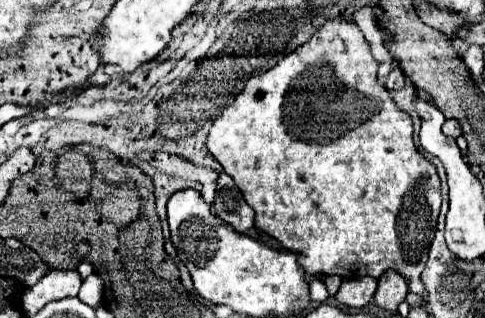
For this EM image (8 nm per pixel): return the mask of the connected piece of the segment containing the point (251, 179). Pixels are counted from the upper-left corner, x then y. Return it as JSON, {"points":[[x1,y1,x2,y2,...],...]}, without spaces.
{"points":[[337,20,327,22,303,46,299,46,295,52,287,54,271,70,265,70,259,76,249,78,245,88,235,96,235,100,213,122,209,136,207,136,207,150,223,166,223,170,233,176,245,202,255,210,255,226,265,230,269,236,277,238,287,250,297,252,301,256,299,264,305,268,305,272,309,276,337,274,345,280,359,278,359,276,379,278,385,270,395,270,405,278,411,292,415,292,423,300,427,300,427,290,423,288,423,282,419,276,427,262,429,246,435,236,437,216,439,216,439,208,441,208,439,176,437,176,435,166,427,158,423,158,413,144,411,116,407,112,399,110,397,104,393,102,391,94,387,92,387,88,377,82,377,62,373,60,369,44,355,22,337,22]]}

